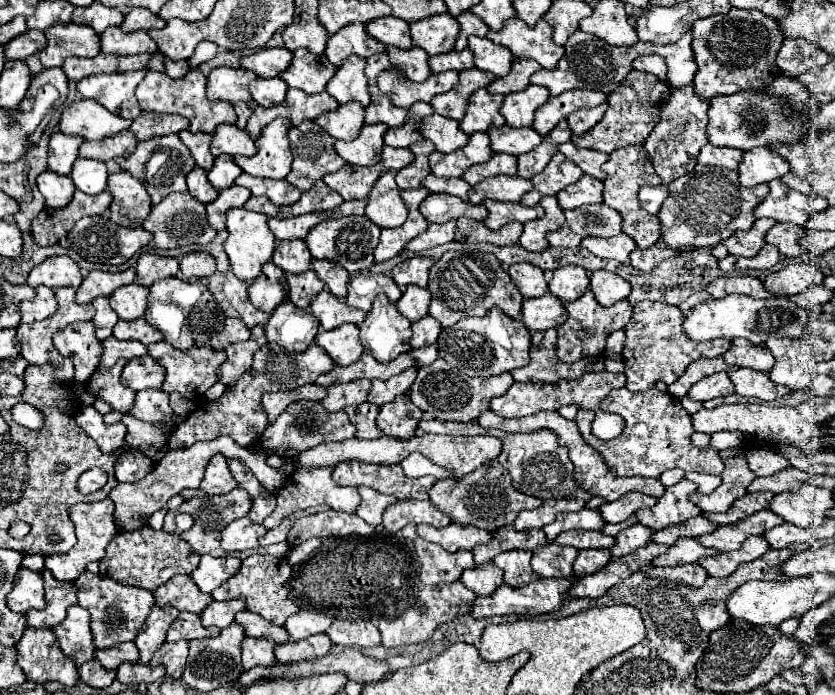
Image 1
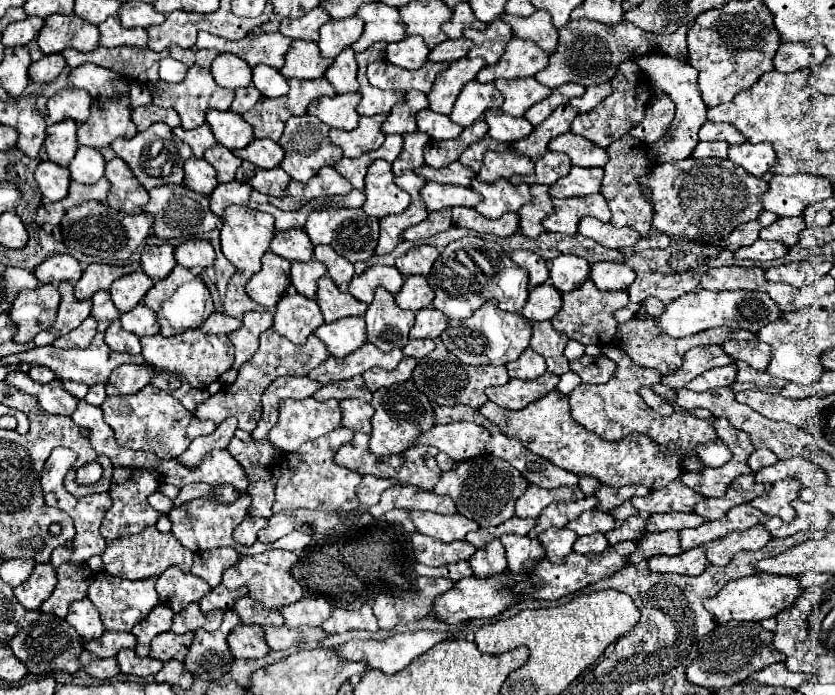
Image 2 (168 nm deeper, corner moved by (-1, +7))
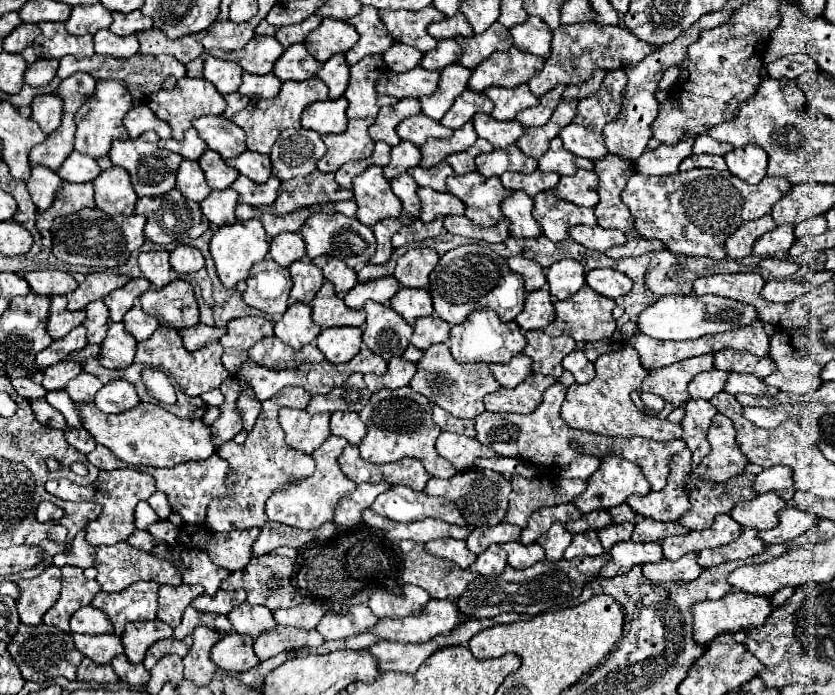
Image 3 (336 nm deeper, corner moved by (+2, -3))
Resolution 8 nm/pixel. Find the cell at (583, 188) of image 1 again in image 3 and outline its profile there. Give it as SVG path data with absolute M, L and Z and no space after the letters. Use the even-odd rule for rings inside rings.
M578 169L570 177L560 177L560 183L552 189L552 193L560 199L572 201L582 207L594 207L598 203L598 175L594 171Z

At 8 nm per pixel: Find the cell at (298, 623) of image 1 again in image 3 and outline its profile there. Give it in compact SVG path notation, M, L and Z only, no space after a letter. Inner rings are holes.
M296 605L290 609L278 609L274 611L274 619L280 625L290 625L290 627L298 627L298 629L312 629L318 625L318 621L322 619L324 609L320 605Z

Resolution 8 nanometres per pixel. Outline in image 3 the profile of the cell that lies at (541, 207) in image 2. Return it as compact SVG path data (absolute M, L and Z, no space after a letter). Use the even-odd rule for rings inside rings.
M512 193L502 201L502 213L510 221L510 235L514 237L538 237L542 233L540 225L532 217L534 201L526 193Z

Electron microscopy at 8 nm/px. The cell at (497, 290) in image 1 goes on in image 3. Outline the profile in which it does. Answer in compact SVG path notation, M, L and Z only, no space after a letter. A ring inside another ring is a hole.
M462 245L444 253L432 271L428 293L434 301L434 311L438 317L456 325L464 321L476 309L492 309L502 321L514 321L524 305L524 281L520 275L512 273L498 253L488 245Z

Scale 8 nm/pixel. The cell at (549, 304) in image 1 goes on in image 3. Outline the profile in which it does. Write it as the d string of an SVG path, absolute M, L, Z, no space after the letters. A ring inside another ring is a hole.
M540 289L540 291L528 293L524 309L516 317L516 323L520 325L520 329L530 331L530 329L544 329L552 319L554 319L552 297L546 289Z

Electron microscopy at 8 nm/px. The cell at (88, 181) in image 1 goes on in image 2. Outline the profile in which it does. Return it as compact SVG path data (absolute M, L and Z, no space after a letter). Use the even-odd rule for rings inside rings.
M79 147L75 153L75 159L69 165L69 171L71 171L73 181L93 185L105 173L105 159L93 147Z

